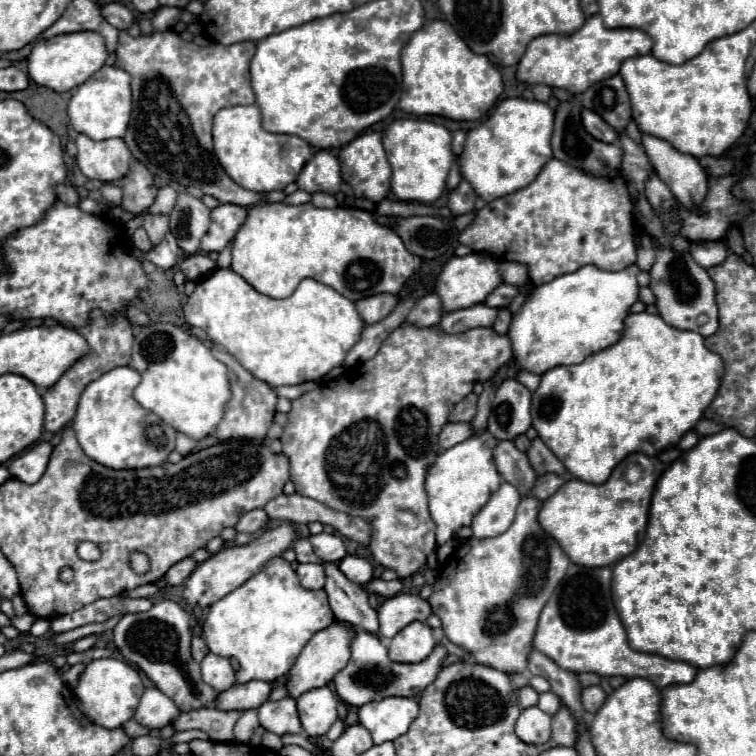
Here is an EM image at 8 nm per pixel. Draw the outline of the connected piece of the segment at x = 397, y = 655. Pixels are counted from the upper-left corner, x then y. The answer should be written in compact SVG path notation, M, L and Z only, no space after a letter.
M411 622L387 644L389 658L393 662L405 662L405 664L423 662L435 650L435 646L437 642L433 638L433 632L423 622Z

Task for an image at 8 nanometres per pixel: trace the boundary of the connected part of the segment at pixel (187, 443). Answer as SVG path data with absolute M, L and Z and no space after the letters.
M177 434L177 452L179 454L191 454L193 452L193 448L195 448L195 440L193 438L189 438L189 436L185 436L185 434Z

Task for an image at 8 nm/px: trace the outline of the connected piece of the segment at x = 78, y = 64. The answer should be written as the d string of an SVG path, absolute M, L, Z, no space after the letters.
M97 32L59 34L49 40L39 40L33 44L33 50L27 58L27 72L29 78L39 86L47 86L55 92L67 92L89 80L105 64L105 58L107 58L105 40Z

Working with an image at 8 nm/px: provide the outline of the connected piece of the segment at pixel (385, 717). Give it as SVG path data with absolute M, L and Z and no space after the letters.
M389 696L359 708L359 722L371 732L375 744L395 740L405 734L417 716L417 700Z

